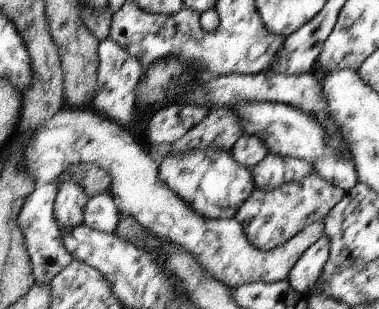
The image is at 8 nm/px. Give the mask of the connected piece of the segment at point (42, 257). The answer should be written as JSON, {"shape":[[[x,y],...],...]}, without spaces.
{"shape":[[[42,184],[38,189],[30,193],[29,200],[25,202],[21,210],[20,227],[22,234],[25,235],[25,246],[28,247],[29,257],[33,259],[34,278],[40,285],[48,285],[66,267],[70,266],[73,258],[64,243],[62,243],[62,233],[54,217],[54,201],[58,193],[58,186],[54,184]]]}

